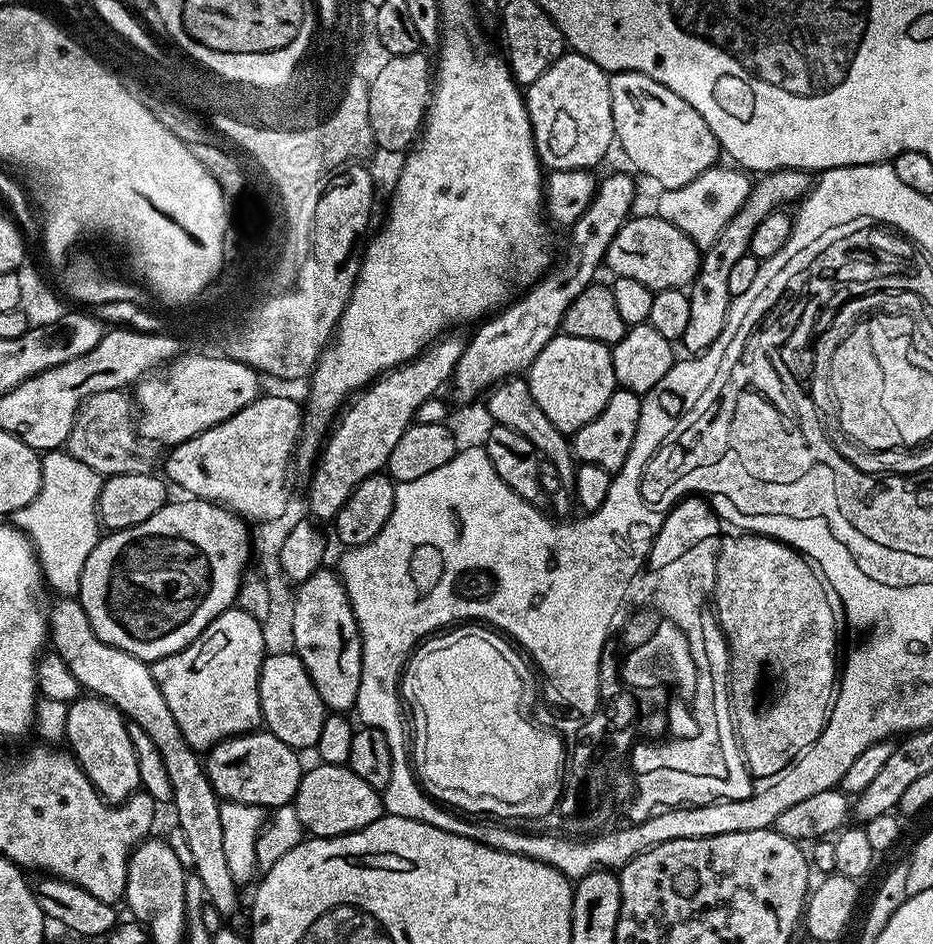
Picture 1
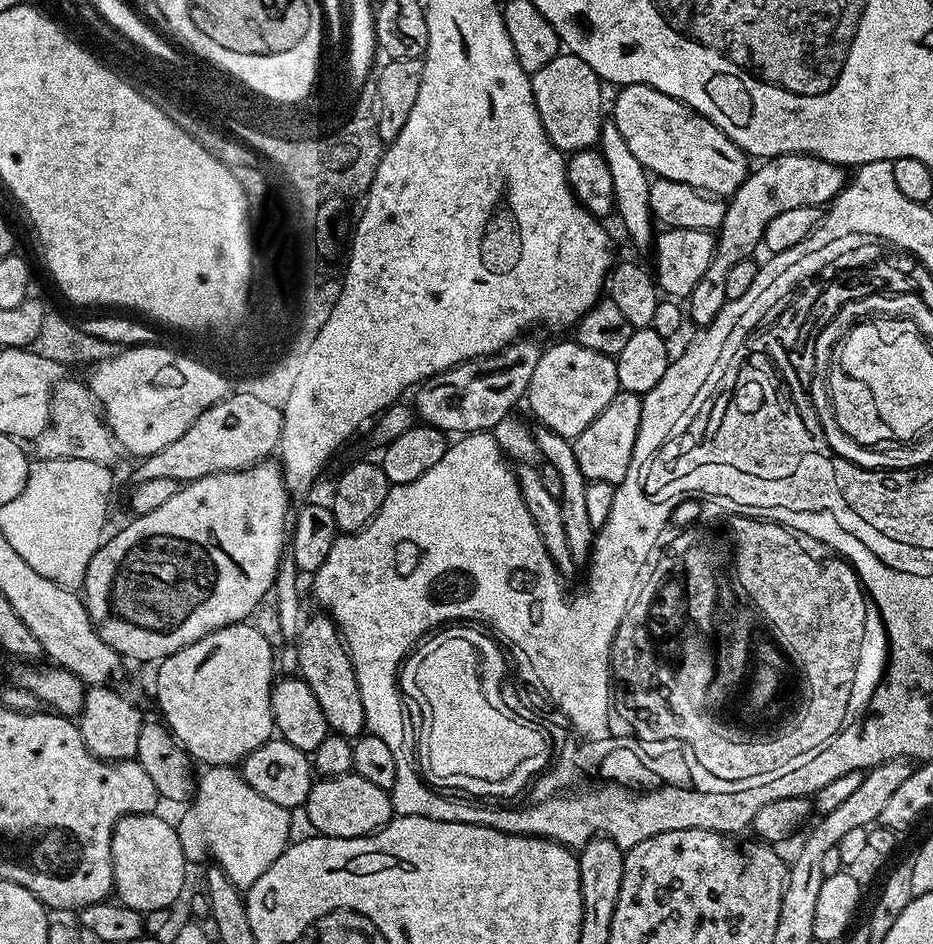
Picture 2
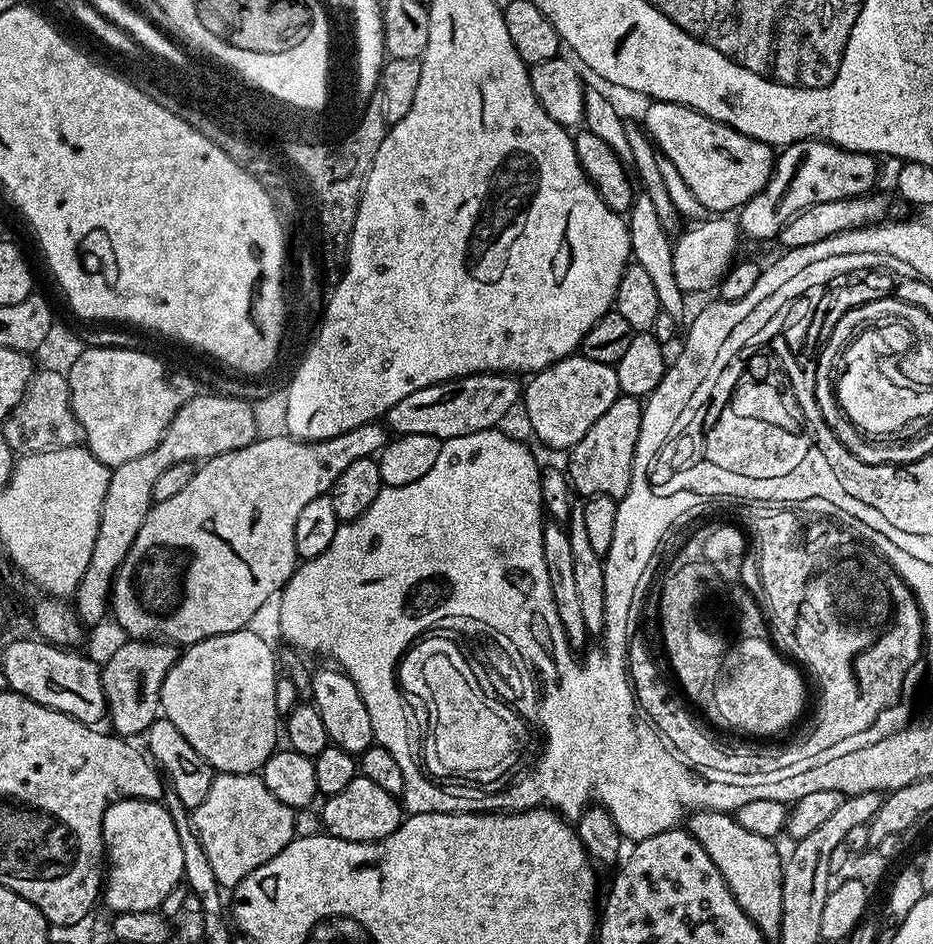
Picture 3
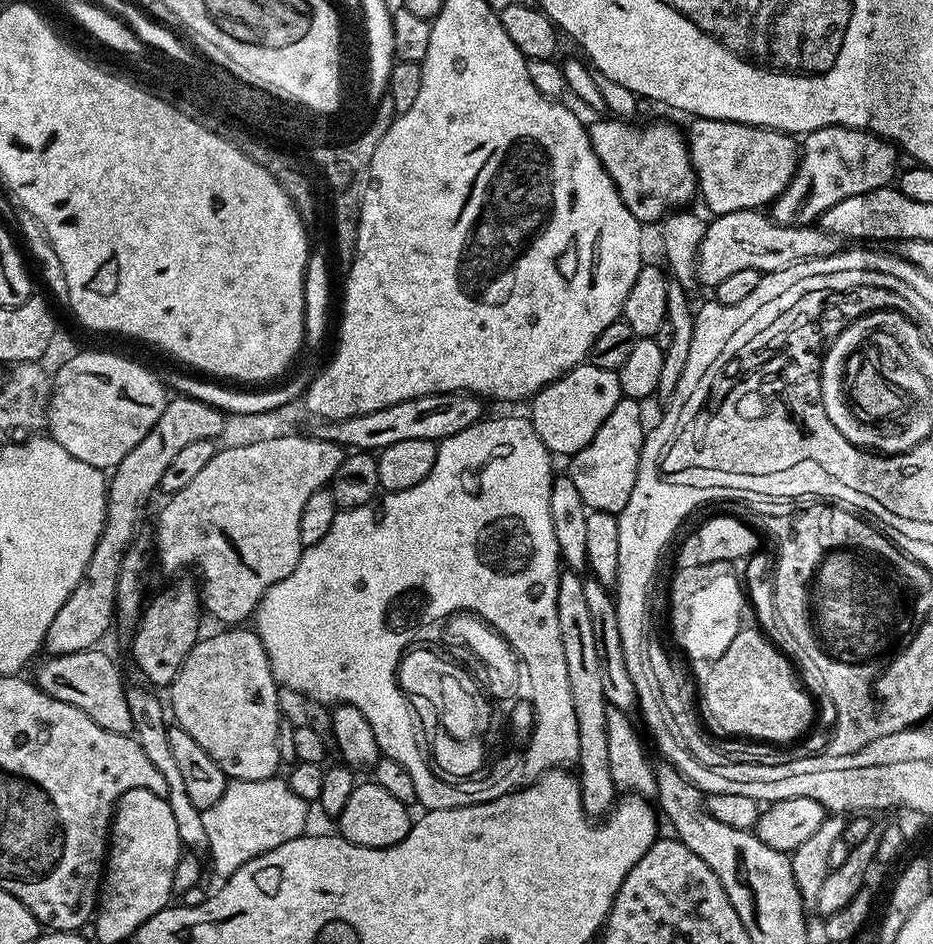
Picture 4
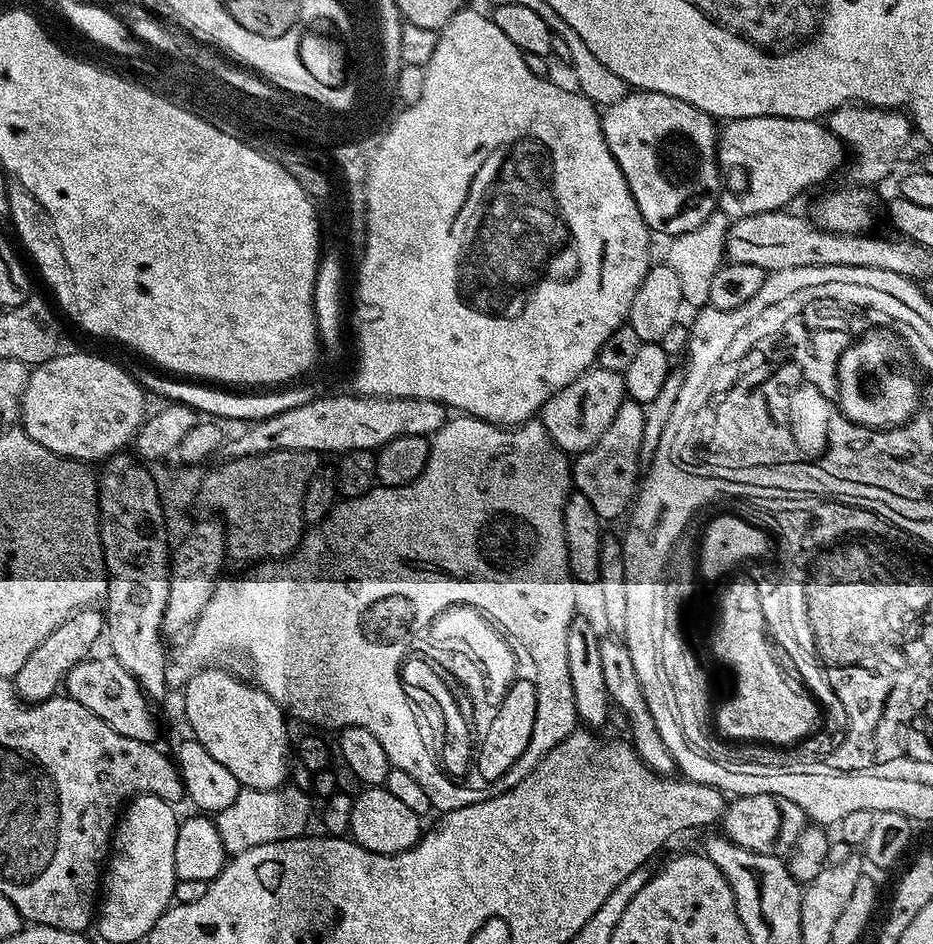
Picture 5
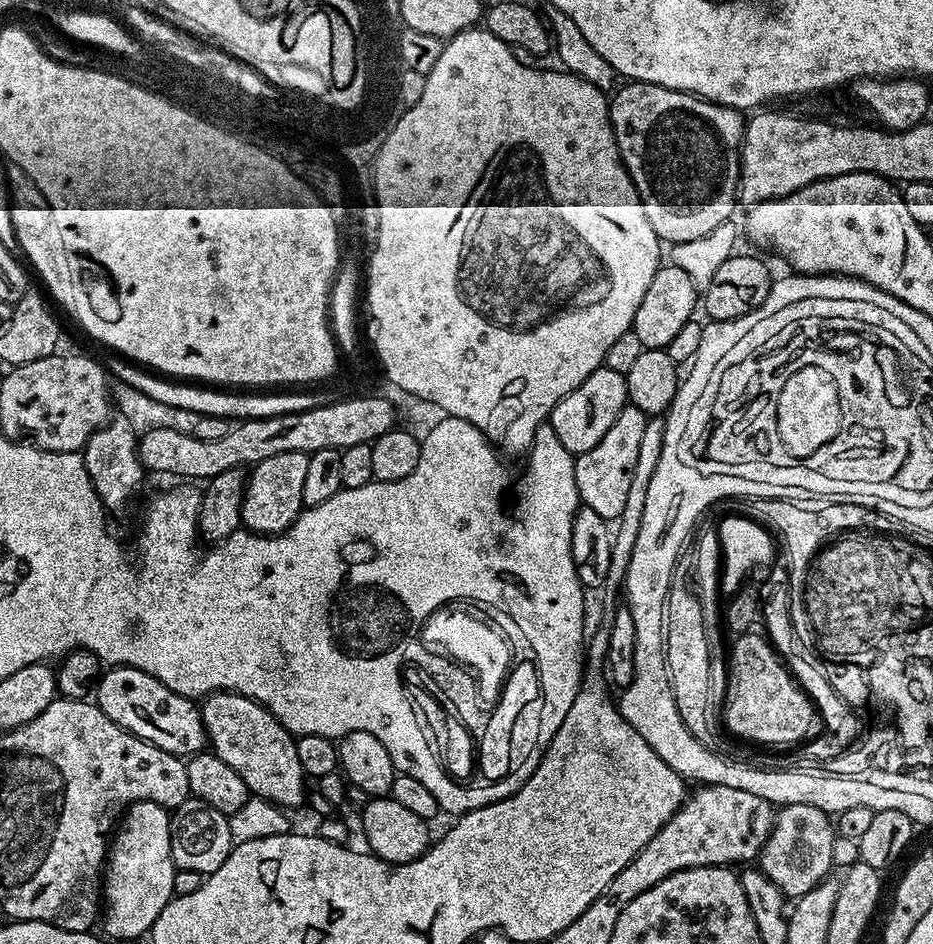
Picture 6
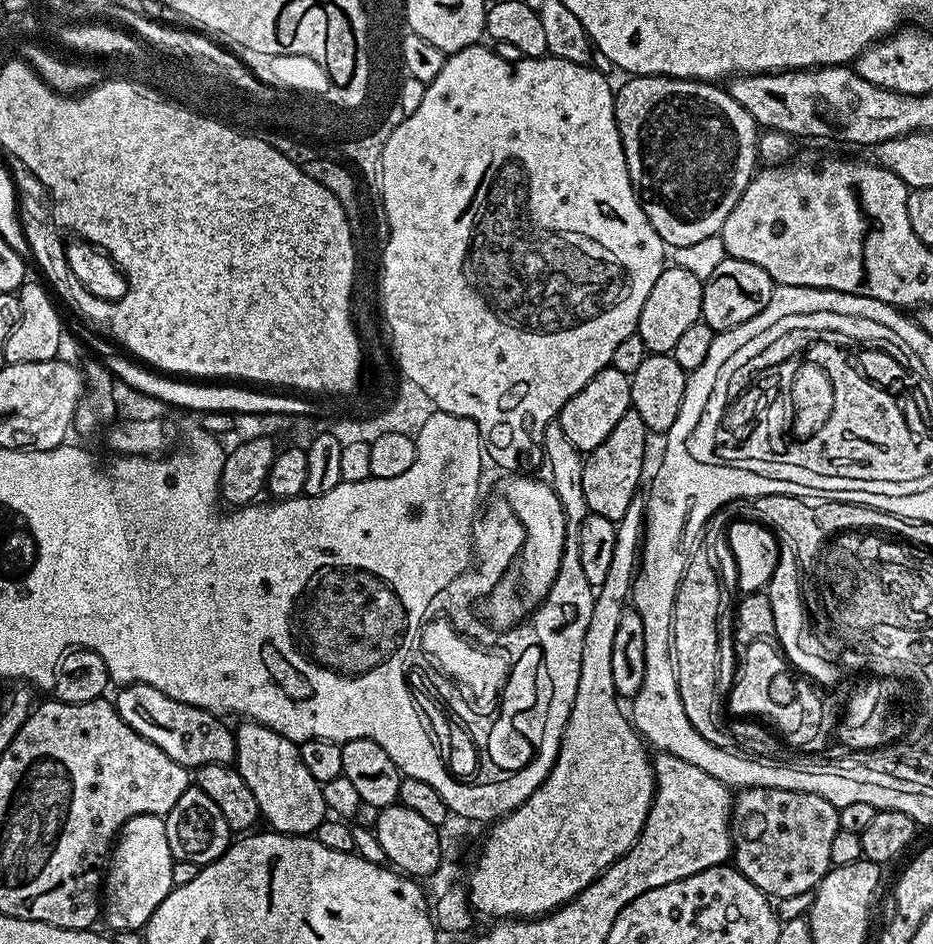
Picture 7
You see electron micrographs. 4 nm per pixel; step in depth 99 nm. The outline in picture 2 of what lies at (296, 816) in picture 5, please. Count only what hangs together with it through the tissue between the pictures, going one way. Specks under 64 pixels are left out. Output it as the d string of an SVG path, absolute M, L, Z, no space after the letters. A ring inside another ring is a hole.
M211 765L204 772L197 779L191 802L176 822L184 857L192 862L208 850L230 882L247 890L287 848L290 810L262 797L229 765Z

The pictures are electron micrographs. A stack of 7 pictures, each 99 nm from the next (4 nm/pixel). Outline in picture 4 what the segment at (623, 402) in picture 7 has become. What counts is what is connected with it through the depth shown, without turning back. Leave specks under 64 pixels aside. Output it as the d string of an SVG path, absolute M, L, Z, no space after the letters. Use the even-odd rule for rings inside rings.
M585 362L577 368L570 369L565 376L559 376L554 382L547 384L541 392L537 392L535 396L531 397L530 419L538 438L542 438L542 442L549 452L557 457L571 458L578 450L582 450L582 446L586 446L586 442L590 442L590 438L594 438L594 434L598 434L598 426L602 426L602 422L606 422L610 410L614 410L614 406L618 406L621 398L619 371L602 370L598 366Z

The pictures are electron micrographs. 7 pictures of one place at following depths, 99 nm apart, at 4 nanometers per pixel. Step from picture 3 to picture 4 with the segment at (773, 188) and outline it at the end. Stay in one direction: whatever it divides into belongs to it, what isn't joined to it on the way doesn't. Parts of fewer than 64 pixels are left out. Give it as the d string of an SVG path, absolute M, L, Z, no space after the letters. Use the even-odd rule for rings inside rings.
M835 124L807 133L802 140L800 164L796 167L794 178L770 205L771 219L782 226L815 225L821 214L830 210L830 206L842 202L842 198L854 198L854 194L866 194L870 190L889 187L898 176L896 155L898 149L891 140L883 140L881 136L875 136L873 132L861 128L843 128Z

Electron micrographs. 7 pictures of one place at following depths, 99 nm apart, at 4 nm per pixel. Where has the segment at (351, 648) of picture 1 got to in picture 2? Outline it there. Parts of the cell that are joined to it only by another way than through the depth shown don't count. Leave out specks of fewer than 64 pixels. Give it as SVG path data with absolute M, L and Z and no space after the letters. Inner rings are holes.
M319 614L309 615L304 621L304 629L298 644L295 645L298 675L314 690L314 698L318 698L318 706L322 706L322 714L326 714L329 729L337 736L355 738L365 731L364 707L362 694L358 690L358 678L348 657L348 645L340 634L331 616Z

